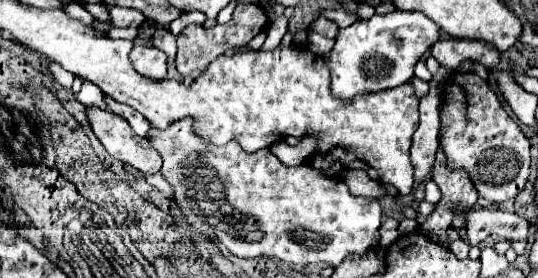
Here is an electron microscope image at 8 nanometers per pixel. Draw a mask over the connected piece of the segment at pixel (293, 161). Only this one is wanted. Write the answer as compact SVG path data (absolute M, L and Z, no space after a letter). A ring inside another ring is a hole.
M306 137L300 145L290 147L284 141L278 141L270 147L270 151L284 163L284 165L302 165L316 149L317 141L314 137Z

